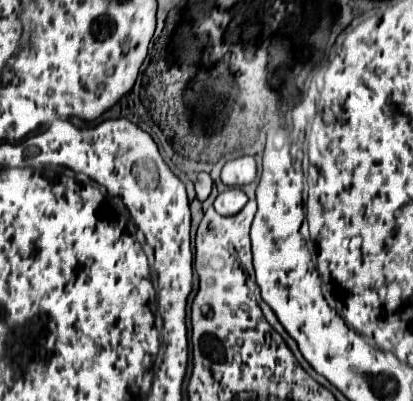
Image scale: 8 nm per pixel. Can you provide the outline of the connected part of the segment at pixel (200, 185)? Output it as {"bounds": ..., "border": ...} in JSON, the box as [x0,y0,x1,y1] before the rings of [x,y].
{"bounds":[195,172,213,202],"border":[[[199,172],[197,174],[197,180],[195,180],[195,192],[197,192],[197,198],[201,202],[211,194],[211,186],[213,186],[211,176],[207,172]]]}

